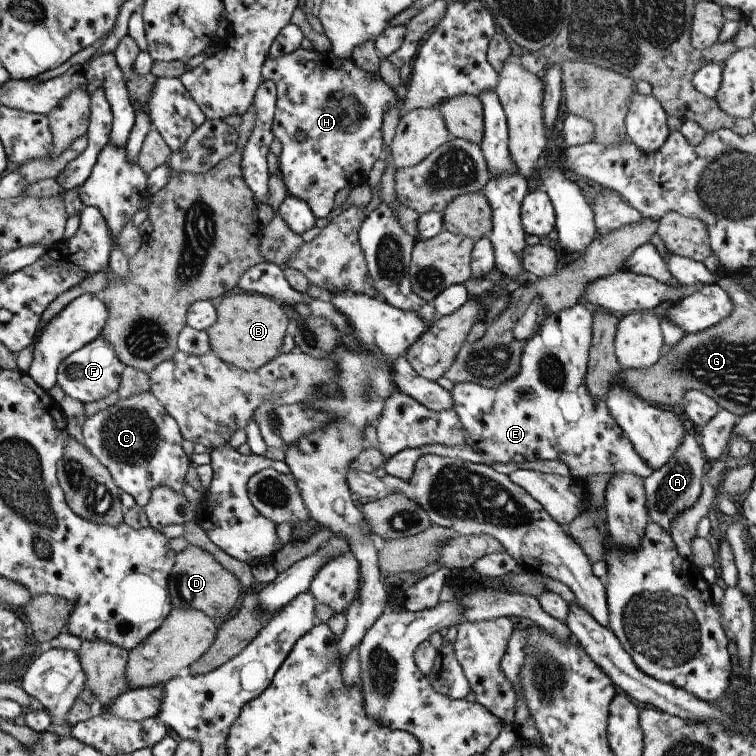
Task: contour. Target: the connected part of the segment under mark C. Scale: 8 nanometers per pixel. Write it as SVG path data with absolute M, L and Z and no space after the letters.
M140 393L120 399L96 414L81 426L84 446L105 466L114 484L144 508L156 487L165 486L183 492L184 476L190 465L182 449L183 436L178 423L151 393Z

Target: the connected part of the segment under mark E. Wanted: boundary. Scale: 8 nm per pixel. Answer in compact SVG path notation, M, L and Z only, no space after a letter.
M580 303L570 307L569 309L554 313L549 316L540 327L540 330L530 339L526 341L524 345L520 370L511 379L508 379L504 384L501 384L498 388L487 389L476 383L456 383L454 389L450 392L453 396L454 410L458 413L460 422L466 431L465 444L469 446L471 450L480 452L483 457L488 460L495 460L498 462L528 462L536 459L540 460L561 460L571 472L572 478L578 480L586 480L588 477L596 475L613 475L614 473L631 472L638 476L649 477L653 471L647 464L638 456L635 451L634 445L631 440L625 435L622 427L616 422L616 419L611 415L611 412L607 410L606 400L602 400L593 397L585 385L586 373L588 370L589 361L589 348L592 342L592 325L593 325L593 313L588 311L585 304Z

